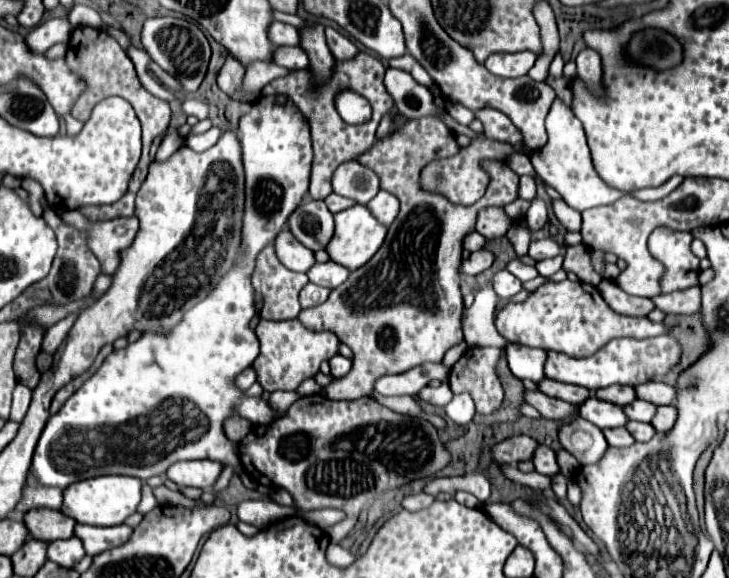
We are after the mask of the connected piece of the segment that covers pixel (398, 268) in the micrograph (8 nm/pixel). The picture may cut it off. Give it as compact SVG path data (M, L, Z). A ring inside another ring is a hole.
M427 115L405 119L401 127L395 127L387 137L375 141L371 149L357 157L361 165L371 167L379 175L381 189L401 201L401 211L371 263L353 271L343 285L331 291L325 303L303 309L299 315L307 329L335 331L353 351L351 371L323 387L321 393L327 399L351 401L365 397L373 391L377 377L405 373L427 361L439 363L449 347L463 341L461 317L465 307L459 291L461 241L475 231L475 217L481 209L505 207L517 199L519 175L505 161L483 159L481 167L489 173L491 181L487 193L471 206L455 205L439 193L425 191L421 187L423 167L431 159L447 159L459 151L461 147L443 119Z

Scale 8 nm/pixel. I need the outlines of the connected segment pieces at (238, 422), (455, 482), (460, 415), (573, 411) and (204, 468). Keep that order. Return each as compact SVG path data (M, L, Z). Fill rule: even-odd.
M229 417L225 421L225 435L233 443L241 443L247 437L249 431L251 431L251 423L247 419L243 419L243 417Z
M469 473L463 477L441 477L441 479L433 479L425 485L423 489L425 493L437 495L441 491L445 493L455 493L455 491L469 491L473 493L481 503L485 503L491 495L491 483L483 473Z
M459 393L459 395L453 395L453 399L445 405L445 413L457 425L467 425L467 423L471 423L471 419L475 415L475 403L473 403L471 395Z
M527 391L527 403L533 405L545 419L563 421L563 419L579 417L577 407L573 407L571 403L559 401L559 399L551 399L551 397L543 395L541 391Z
M177 461L167 469L167 477L179 487L211 489L221 471L223 465L217 461Z

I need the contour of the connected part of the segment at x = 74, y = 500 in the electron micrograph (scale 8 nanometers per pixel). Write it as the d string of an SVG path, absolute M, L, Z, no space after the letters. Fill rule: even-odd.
M107 475L107 477L95 477L87 481L77 481L69 485L63 495L63 507L61 511L69 517L73 517L77 523L87 525L121 525L129 515L137 511L139 499L141 499L141 479L135 477L123 477L123 475Z

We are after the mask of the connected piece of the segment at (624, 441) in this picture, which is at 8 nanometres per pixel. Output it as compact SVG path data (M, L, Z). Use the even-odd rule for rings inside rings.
M617 427L617 429L603 429L603 435L607 439L607 443L611 447L629 447L635 443L633 435L625 429L625 427Z

